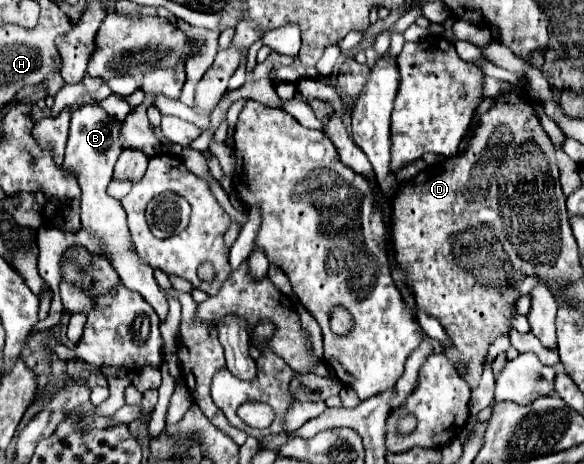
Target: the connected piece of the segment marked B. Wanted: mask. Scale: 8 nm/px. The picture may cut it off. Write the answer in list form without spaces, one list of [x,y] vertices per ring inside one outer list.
[[[84,104],[76,112],[72,112],[70,134],[68,134],[68,144],[66,144],[66,158],[64,158],[62,168],[66,172],[72,172],[82,188],[82,228],[76,234],[46,225],[42,225],[38,230],[38,248],[40,248],[38,272],[42,280],[52,288],[54,297],[47,318],[38,321],[32,334],[52,328],[60,321],[63,305],[59,294],[62,280],[59,262],[66,246],[72,246],[72,244],[80,244],[92,254],[104,256],[112,264],[116,274],[120,276],[122,284],[128,290],[136,290],[156,310],[160,320],[164,320],[168,314],[168,300],[152,276],[152,268],[146,262],[142,262],[132,248],[132,238],[130,238],[130,230],[126,224],[126,212],[122,204],[106,194],[106,188],[112,180],[112,168],[122,152],[118,138],[120,138],[120,124],[112,122],[110,116],[100,108],[100,104]]]

